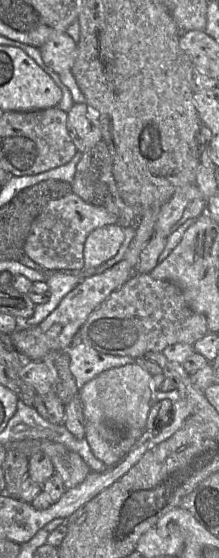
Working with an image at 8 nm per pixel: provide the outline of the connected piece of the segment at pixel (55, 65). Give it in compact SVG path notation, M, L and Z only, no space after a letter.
M65 32L53 35L39 51L46 66L55 73L70 71L76 56L77 44Z

